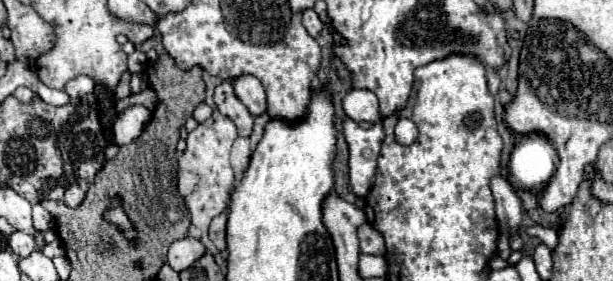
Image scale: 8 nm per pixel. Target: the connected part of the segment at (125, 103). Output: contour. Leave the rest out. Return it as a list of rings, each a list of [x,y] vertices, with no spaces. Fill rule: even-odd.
[[[148,87],[148,89],[144,89],[144,91],[138,93],[138,95],[130,95],[130,97],[126,97],[126,99],[120,99],[120,101],[116,103],[116,111],[120,113],[120,111],[124,111],[124,109],[130,107],[130,105],[156,105],[156,101],[158,101],[156,91],[154,91],[152,87]]]

